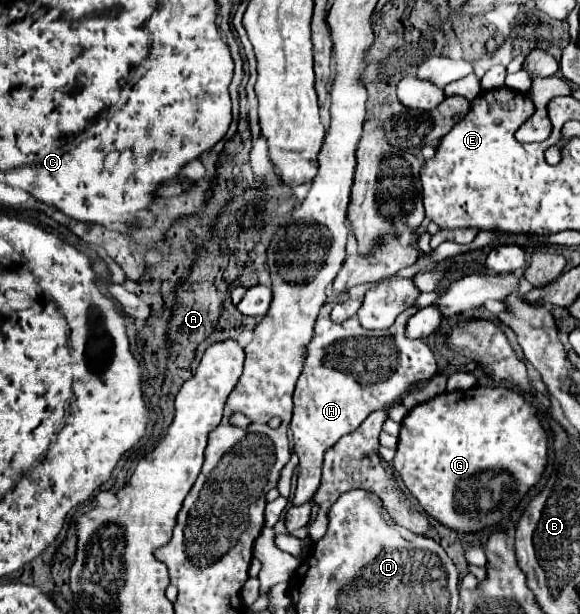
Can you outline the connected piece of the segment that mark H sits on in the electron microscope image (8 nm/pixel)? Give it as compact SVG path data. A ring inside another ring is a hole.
M409 308L403 314L397 316L395 324L387 330L363 330L355 316L347 318L345 322L337 324L329 318L319 318L315 324L315 334L311 342L307 344L307 354L303 362L303 372L297 380L295 394L293 394L293 418L291 418L291 430L293 430L293 452L299 456L299 474L297 474L297 488L291 504L305 504L313 498L315 490L321 484L321 464L323 454L343 436L353 432L373 410L383 410L395 402L401 400L401 396L407 392L407 388L415 382L429 380L437 374L435 354L423 340L409 340L405 338L405 322L415 310ZM353 370L361 370L361 382L353 374Z

